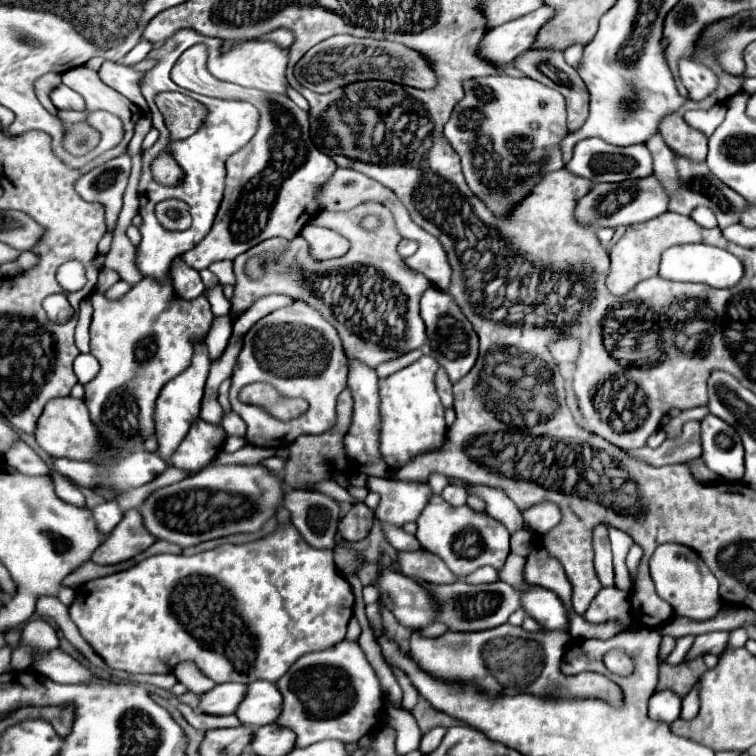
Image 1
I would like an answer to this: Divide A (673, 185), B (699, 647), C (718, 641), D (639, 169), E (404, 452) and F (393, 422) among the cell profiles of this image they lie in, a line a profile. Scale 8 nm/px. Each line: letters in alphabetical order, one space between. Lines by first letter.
A
B C
D
E F

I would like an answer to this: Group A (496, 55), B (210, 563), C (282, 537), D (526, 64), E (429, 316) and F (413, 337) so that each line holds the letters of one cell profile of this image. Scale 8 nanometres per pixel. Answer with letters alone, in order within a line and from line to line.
A
B C
D
E
F

